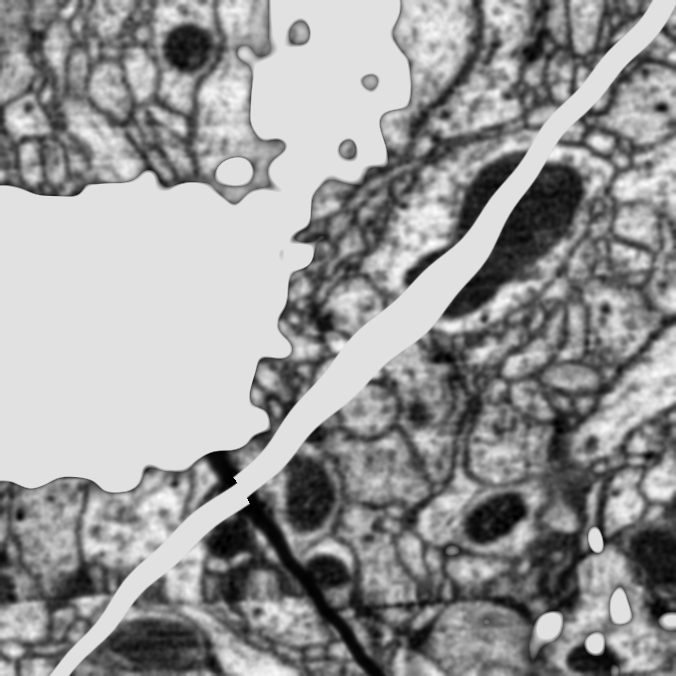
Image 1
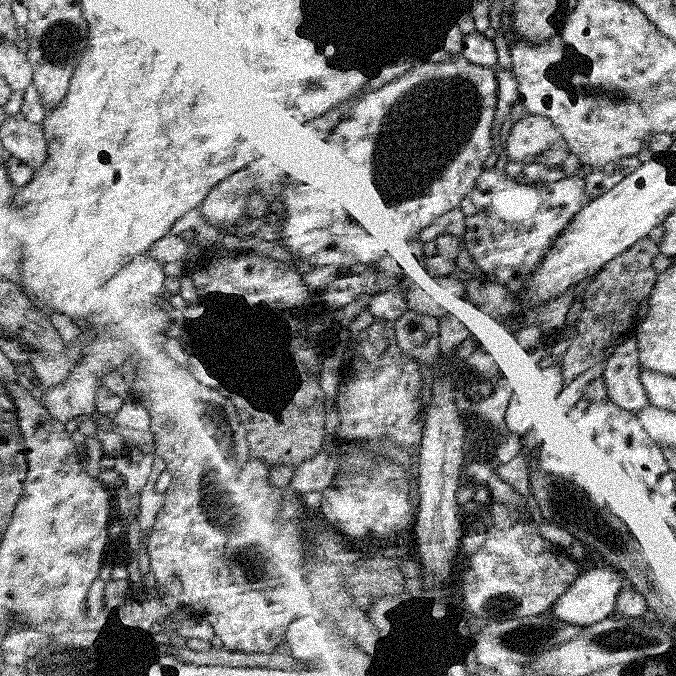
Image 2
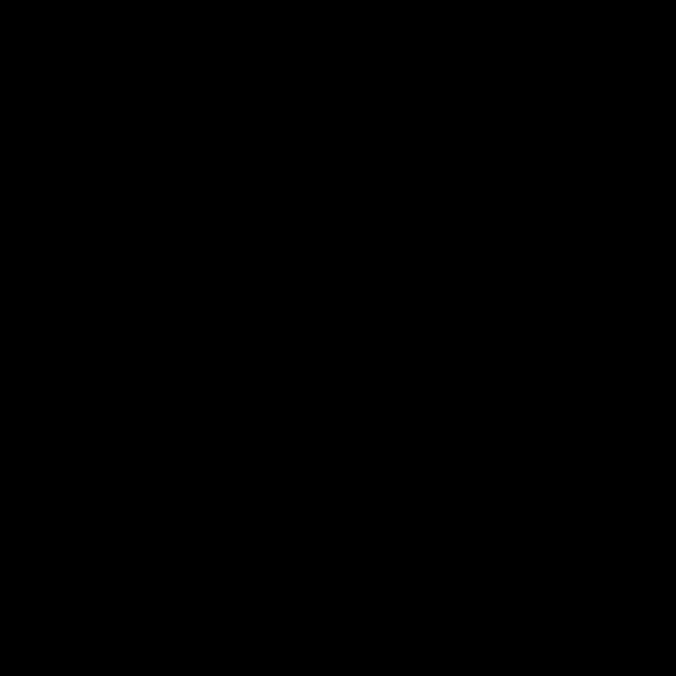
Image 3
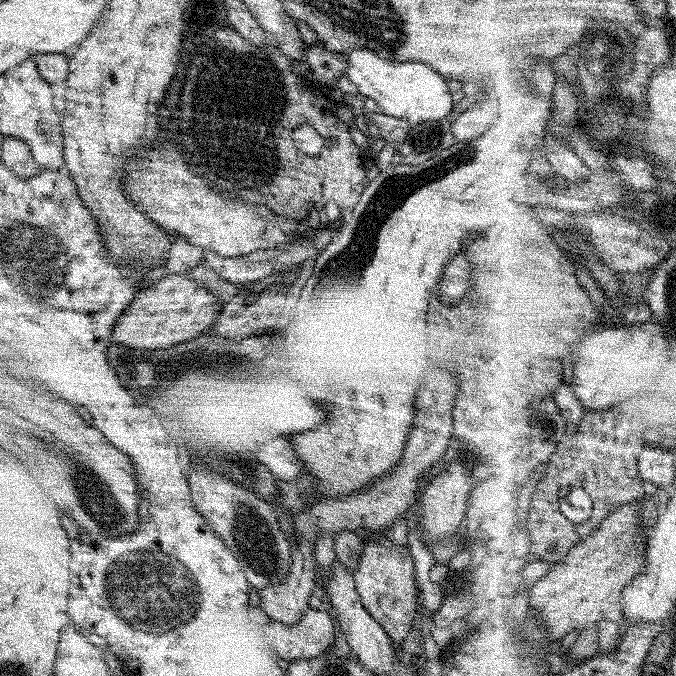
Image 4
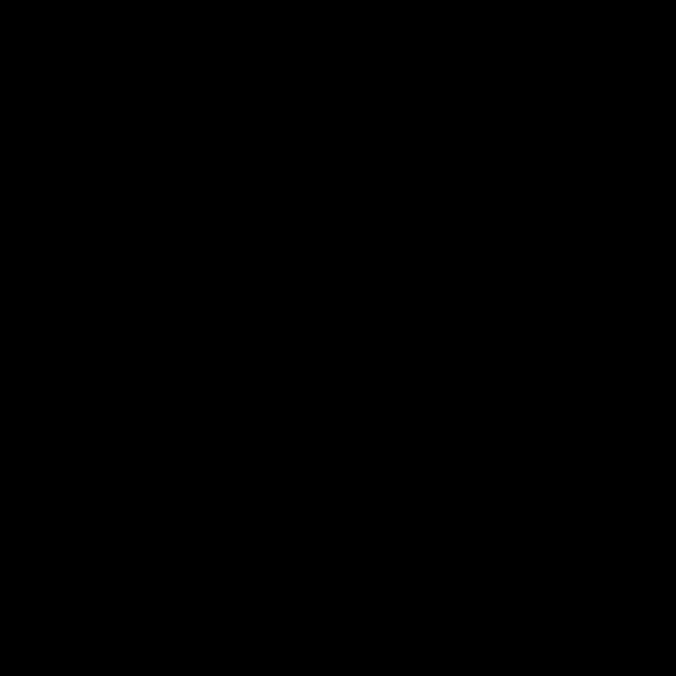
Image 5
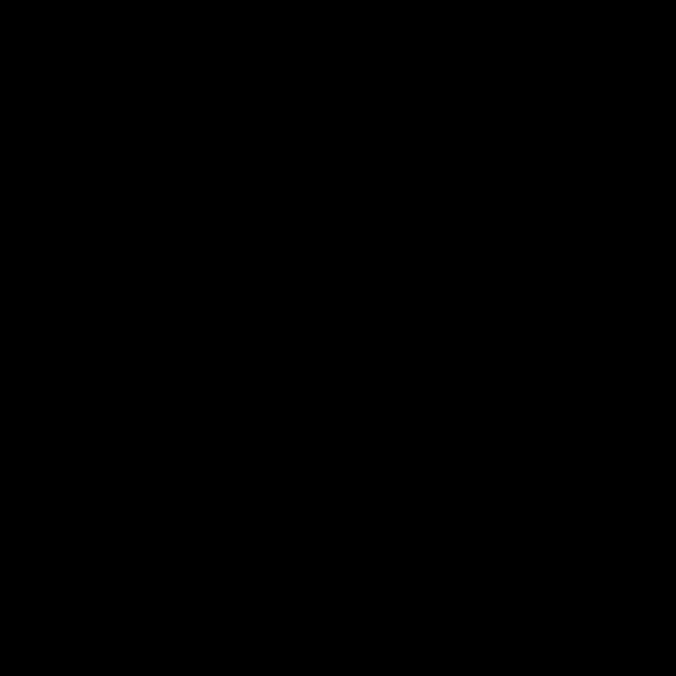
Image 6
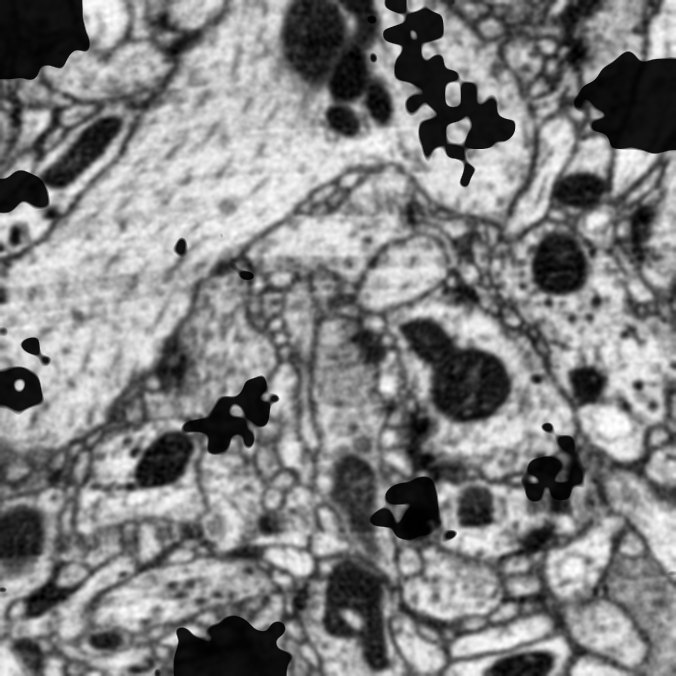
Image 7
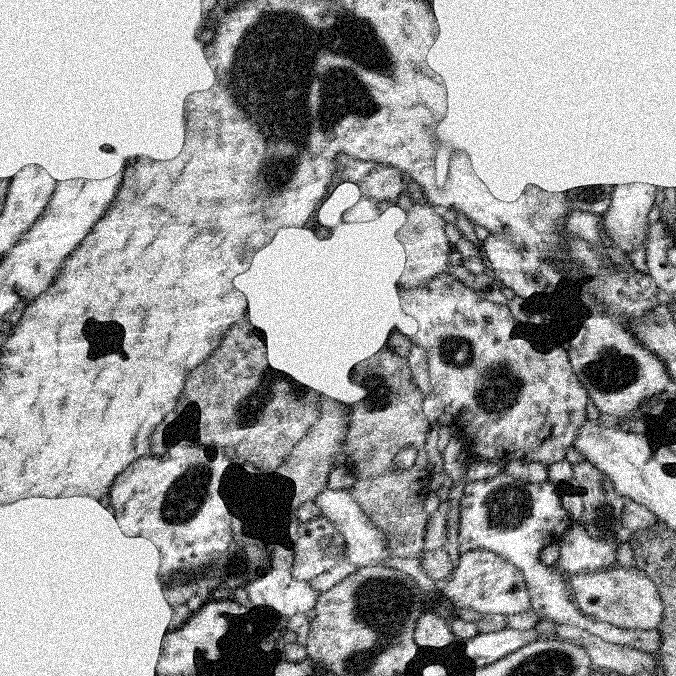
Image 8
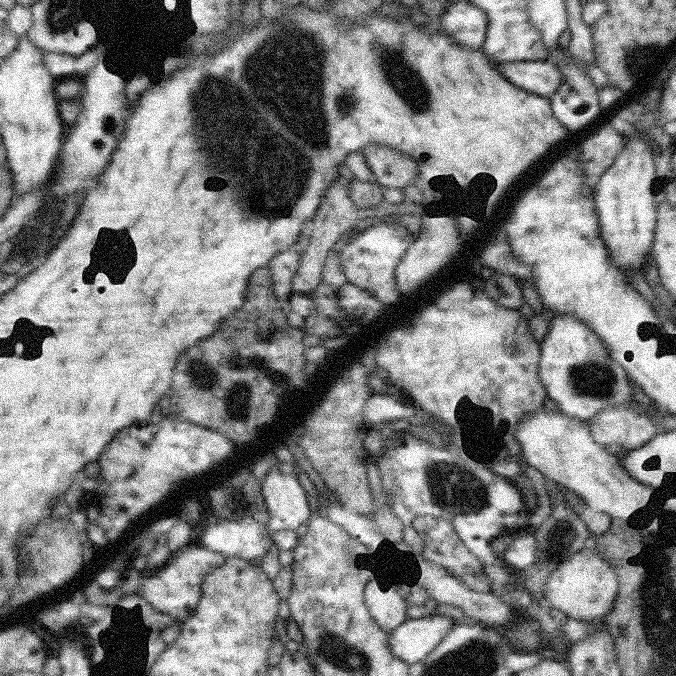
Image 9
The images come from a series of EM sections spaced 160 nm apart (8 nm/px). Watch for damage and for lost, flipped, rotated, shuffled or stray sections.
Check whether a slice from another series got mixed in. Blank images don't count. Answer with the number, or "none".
4

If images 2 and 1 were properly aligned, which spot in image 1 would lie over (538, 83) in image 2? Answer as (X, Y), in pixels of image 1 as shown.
(645, 167)

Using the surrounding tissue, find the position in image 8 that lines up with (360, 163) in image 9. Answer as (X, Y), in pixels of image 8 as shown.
(344, 149)

